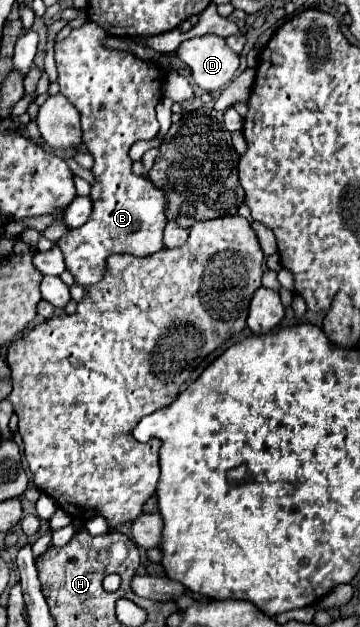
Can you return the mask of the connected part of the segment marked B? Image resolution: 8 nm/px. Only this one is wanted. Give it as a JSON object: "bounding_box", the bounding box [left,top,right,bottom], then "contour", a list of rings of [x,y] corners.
{"bounding_box":[54,22,166,286],"contour":[[[86,22],[80,28],[74,28],[70,36],[60,40],[54,48],[60,94],[64,94],[82,116],[82,130],[84,130],[82,140],[88,146],[90,154],[94,156],[92,174],[98,180],[98,184],[90,192],[94,210],[88,222],[80,228],[70,230],[66,236],[58,240],[58,246],[68,262],[66,268],[74,274],[76,284],[84,284],[84,286],[98,284],[104,278],[106,260],[112,254],[136,254],[140,258],[156,254],[160,248],[164,248],[162,232],[166,226],[164,194],[156,186],[152,186],[150,180],[132,174],[132,160],[128,158],[128,150],[136,140],[152,140],[158,132],[158,120],[154,108],[162,100],[162,86],[166,74],[156,62],[142,60],[132,52],[108,48],[106,40],[108,34],[104,34],[102,26],[98,26],[96,22]]]}

